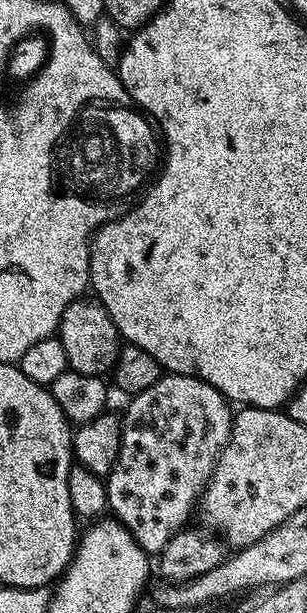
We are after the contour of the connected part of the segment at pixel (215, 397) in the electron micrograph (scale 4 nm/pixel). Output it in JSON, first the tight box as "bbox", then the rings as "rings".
{"bbox":[104,372,232,556],"rings":[[[166,372],[163,375],[163,378],[155,377],[149,384],[143,385],[131,397],[134,399],[127,404],[126,415],[123,413],[120,418],[122,435],[118,445],[118,459],[104,478],[105,505],[109,513],[122,523],[138,546],[150,556],[161,555],[165,551],[174,537],[170,530],[179,533],[174,526],[181,531],[189,523],[186,521],[195,513],[195,509],[190,506],[190,498],[201,499],[202,491],[205,490],[202,478],[208,478],[206,458],[210,458],[214,442],[218,442],[222,434],[230,434],[232,421],[231,403],[214,386],[190,372]]]}

